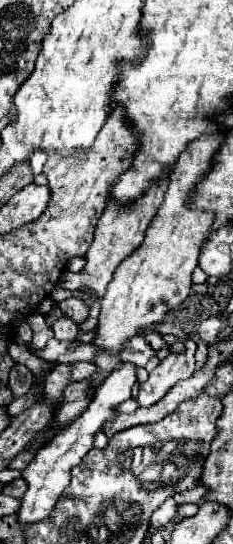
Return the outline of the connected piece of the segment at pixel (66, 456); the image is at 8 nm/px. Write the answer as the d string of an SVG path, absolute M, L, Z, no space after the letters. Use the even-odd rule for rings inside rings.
M122 363L120 369L112 371L102 387L98 387L96 395L94 395L94 401L90 403L90 407L78 417L74 419L72 425L68 425L66 429L62 429L46 447L42 447L32 463L22 471L22 477L26 479L28 483L28 489L22 497L22 507L18 511L18 521L20 525L26 525L26 523L38 523L42 519L46 519L50 515L50 511L54 509L58 497L62 495L62 491L70 485L70 471L74 465L78 465L82 461L82 457L92 449L92 443L94 443L94 433L96 431L102 431L102 425L110 419L116 417L116 411L114 407L126 399L130 399L130 389L132 385L136 383L136 373L134 373L136 365L132 363Z

